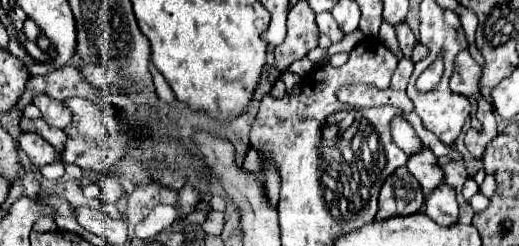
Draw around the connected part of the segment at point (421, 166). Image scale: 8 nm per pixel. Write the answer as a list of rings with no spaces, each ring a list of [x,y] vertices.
[[[422,147],[418,153],[414,153],[414,157],[408,157],[408,163],[406,163],[408,171],[420,181],[422,185],[422,191],[424,195],[428,197],[430,191],[434,187],[438,187],[444,179],[444,173],[442,169],[436,165],[436,157],[434,153],[428,149],[428,147]]]

